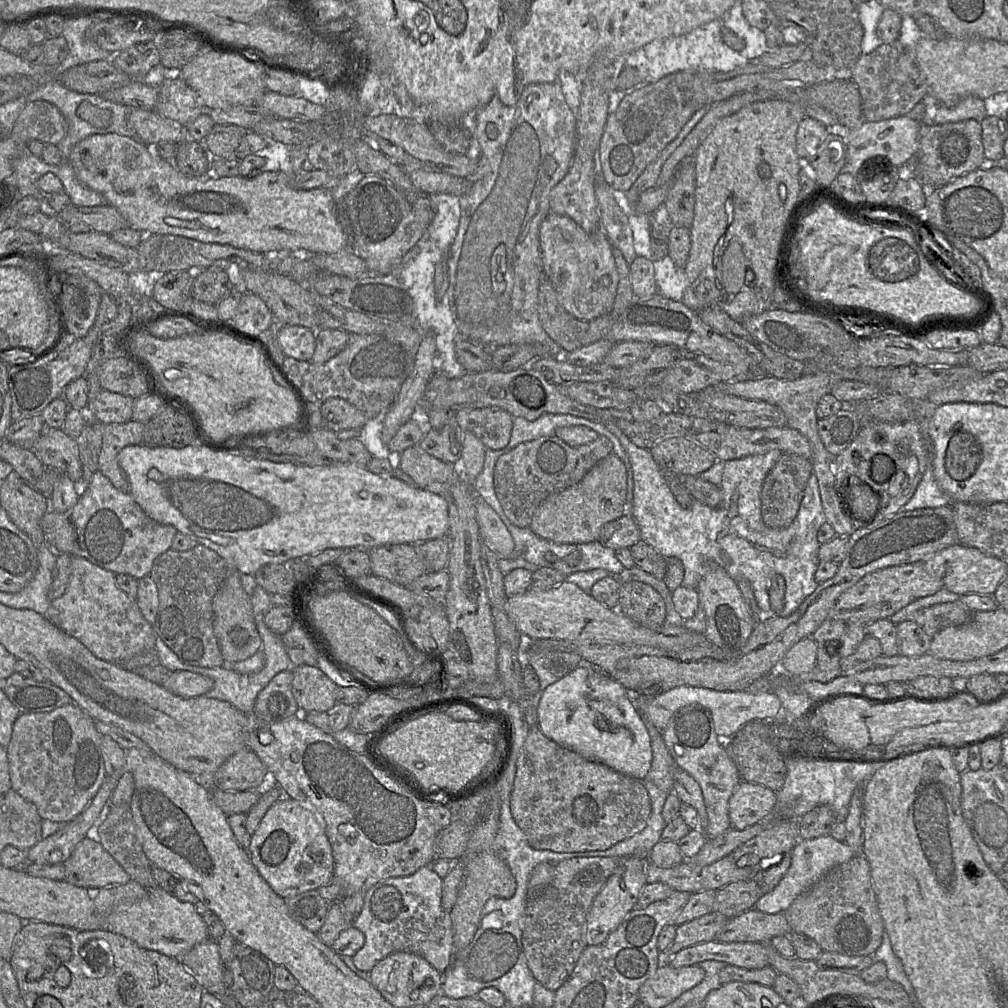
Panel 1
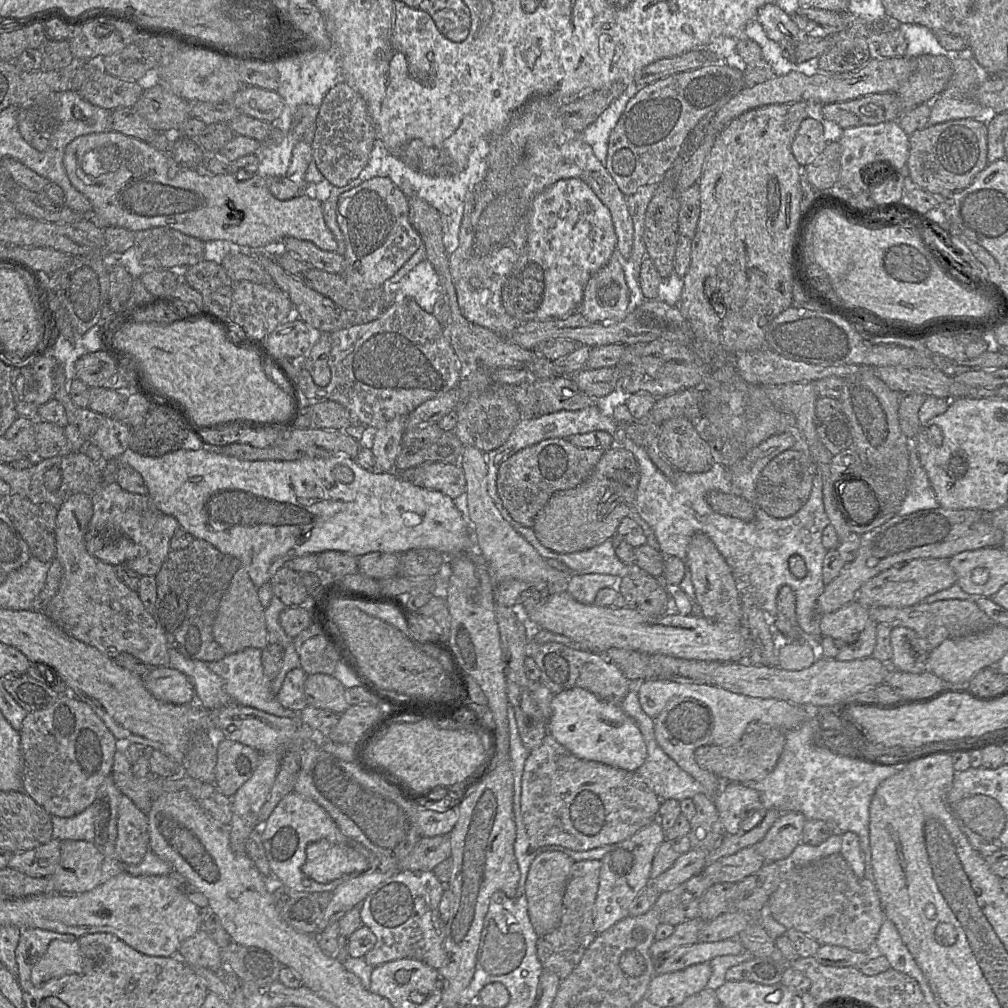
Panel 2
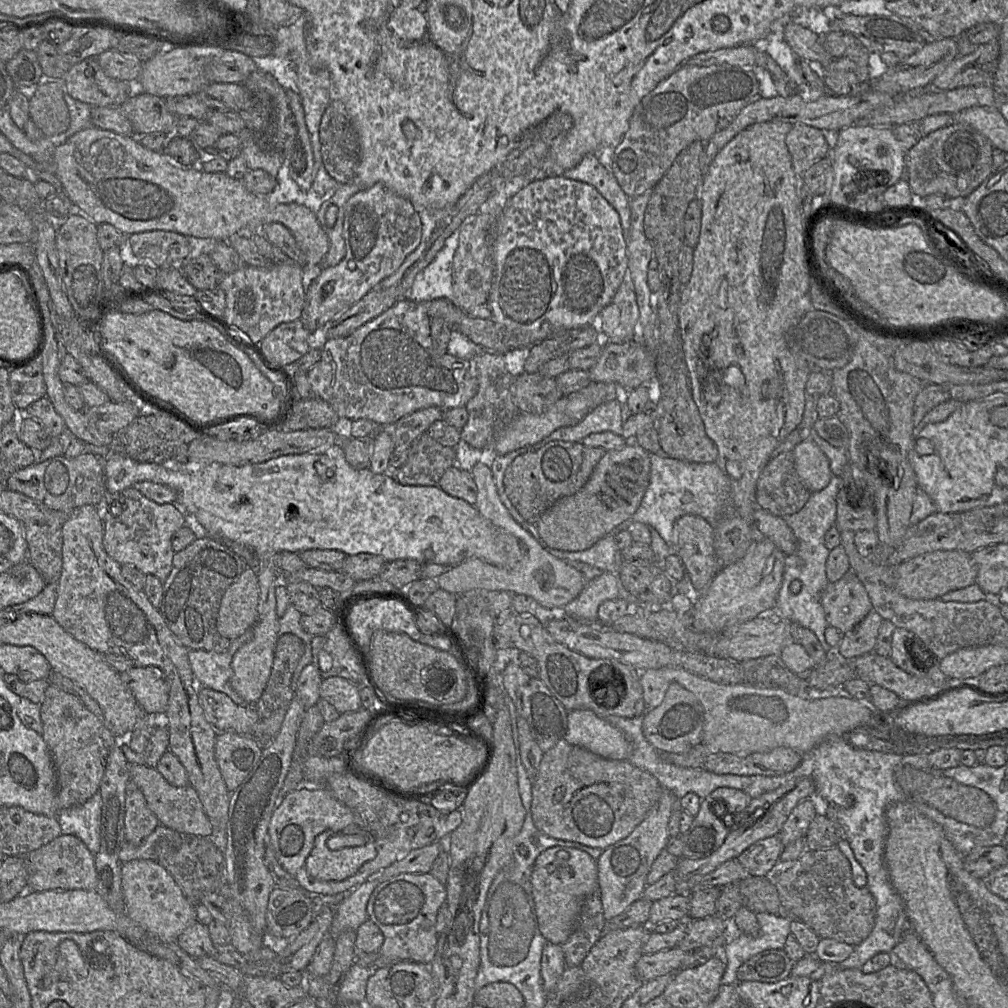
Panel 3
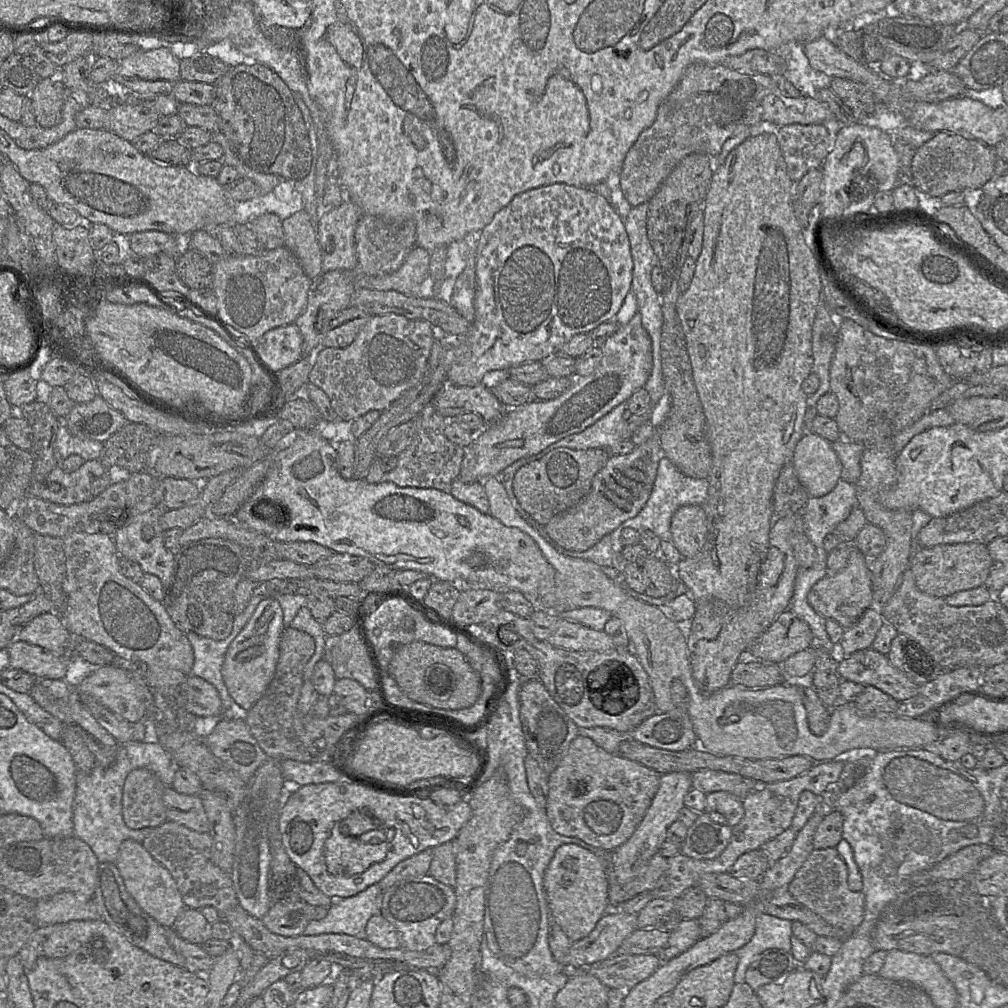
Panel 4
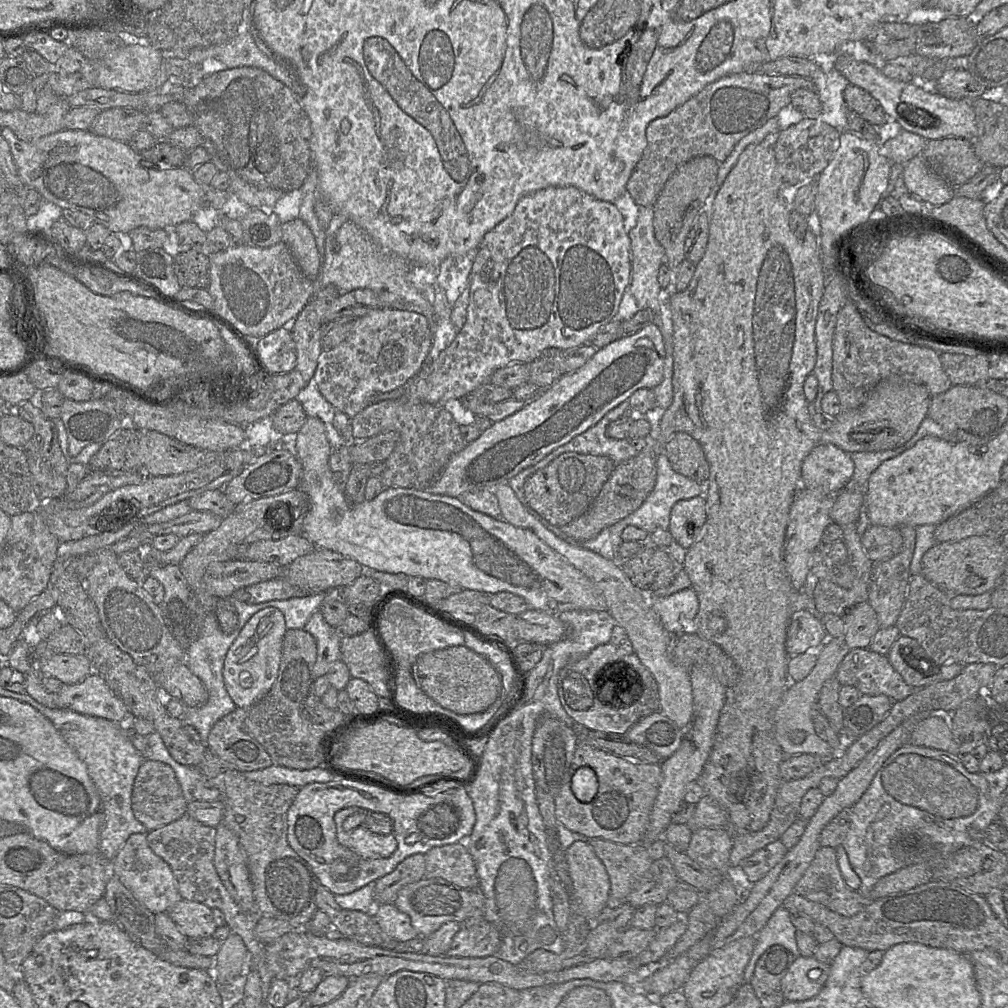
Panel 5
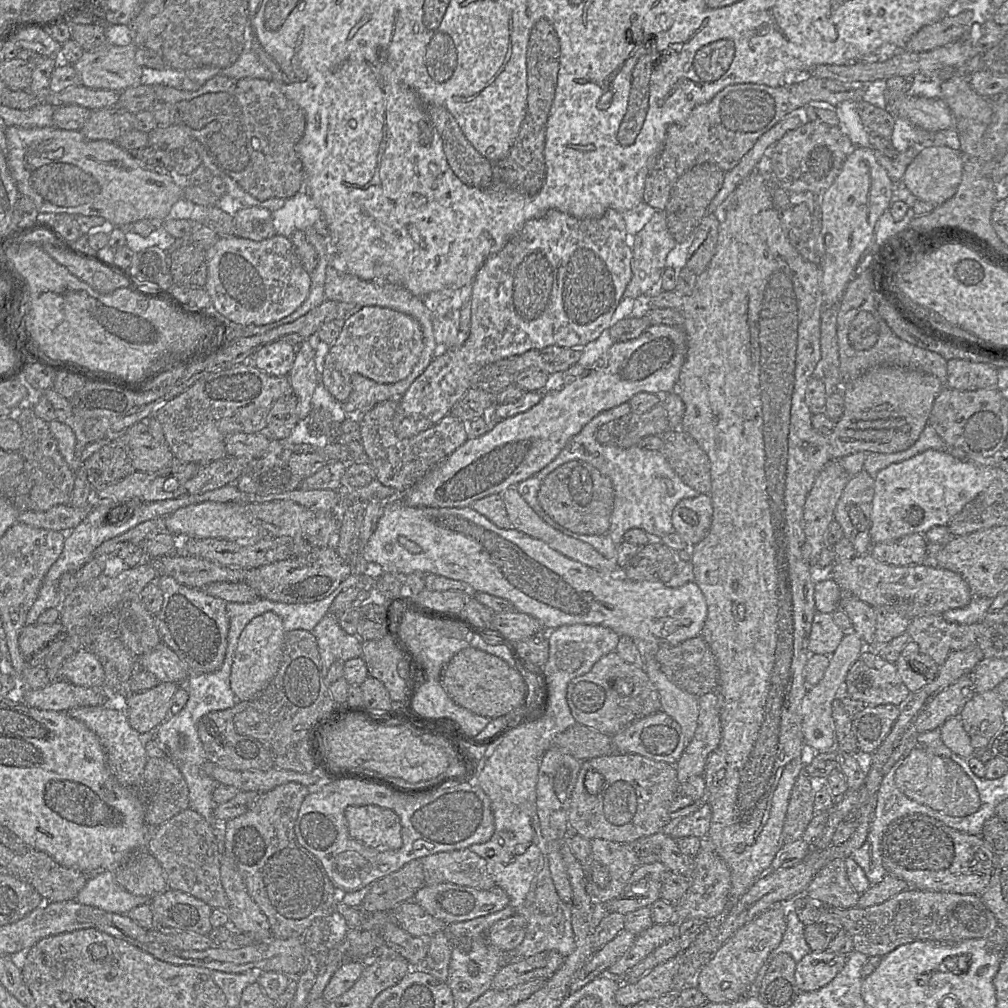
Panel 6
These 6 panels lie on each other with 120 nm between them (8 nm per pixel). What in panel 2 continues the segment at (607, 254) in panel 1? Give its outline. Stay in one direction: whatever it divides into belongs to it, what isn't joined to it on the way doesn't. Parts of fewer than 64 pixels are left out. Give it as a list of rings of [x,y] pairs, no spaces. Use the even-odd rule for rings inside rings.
[[[615,249],[609,262],[591,276],[584,287],[578,312],[591,322],[617,322],[629,313],[629,289],[623,269],[624,259]]]

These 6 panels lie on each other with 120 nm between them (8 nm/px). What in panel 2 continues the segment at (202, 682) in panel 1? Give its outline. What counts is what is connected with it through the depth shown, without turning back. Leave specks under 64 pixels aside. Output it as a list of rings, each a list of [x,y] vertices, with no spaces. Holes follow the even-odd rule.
[[[167,666],[151,668],[143,679],[147,690],[158,700],[175,705],[195,702],[191,681],[177,669]]]

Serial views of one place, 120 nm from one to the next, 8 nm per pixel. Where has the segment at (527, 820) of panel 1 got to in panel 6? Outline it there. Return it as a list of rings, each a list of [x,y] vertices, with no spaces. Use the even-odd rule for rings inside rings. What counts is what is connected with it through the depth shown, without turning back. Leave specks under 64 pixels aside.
[[[614,753],[591,758],[581,763],[568,810],[569,828],[588,840],[598,838],[633,843],[662,832],[669,821],[669,807],[678,792],[675,765],[638,754]],[[590,770],[603,776],[603,786],[595,795],[589,794],[584,786],[585,776]]]

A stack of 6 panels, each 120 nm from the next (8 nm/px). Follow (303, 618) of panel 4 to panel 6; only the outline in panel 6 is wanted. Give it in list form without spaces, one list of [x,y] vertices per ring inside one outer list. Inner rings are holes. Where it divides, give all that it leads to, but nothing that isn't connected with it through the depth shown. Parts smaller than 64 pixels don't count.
[[[327,613],[310,632],[317,640],[323,677],[335,661],[361,656],[362,640],[345,632],[334,614]]]

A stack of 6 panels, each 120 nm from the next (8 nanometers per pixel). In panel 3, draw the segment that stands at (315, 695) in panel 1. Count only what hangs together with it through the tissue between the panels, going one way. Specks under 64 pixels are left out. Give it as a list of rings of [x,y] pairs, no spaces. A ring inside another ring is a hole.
[[[342,677],[323,679],[319,693],[320,698],[332,704],[340,714],[354,712],[362,707],[358,686]]]

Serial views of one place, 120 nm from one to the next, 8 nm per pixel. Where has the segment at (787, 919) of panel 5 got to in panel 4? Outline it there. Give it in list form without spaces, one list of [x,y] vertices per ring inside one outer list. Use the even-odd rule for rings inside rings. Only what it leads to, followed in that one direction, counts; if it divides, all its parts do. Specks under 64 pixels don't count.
[[[758,914],[755,932],[751,940],[735,952],[739,962],[735,971],[735,983],[745,982],[745,973],[753,959],[770,948],[791,952],[792,921],[769,914]]]

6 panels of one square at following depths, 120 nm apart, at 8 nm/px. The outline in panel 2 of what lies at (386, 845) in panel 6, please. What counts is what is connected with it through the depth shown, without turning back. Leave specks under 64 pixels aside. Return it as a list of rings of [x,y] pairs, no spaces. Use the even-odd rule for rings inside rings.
[[[320,839],[307,846],[303,872],[319,883],[341,882],[369,862],[370,851],[361,844],[349,840],[345,844],[334,844],[327,839]]]

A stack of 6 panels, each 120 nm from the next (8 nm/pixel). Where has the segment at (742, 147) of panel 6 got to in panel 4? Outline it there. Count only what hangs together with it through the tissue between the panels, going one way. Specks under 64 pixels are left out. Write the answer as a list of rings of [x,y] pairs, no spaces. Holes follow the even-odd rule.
[[[722,64],[689,65],[676,87],[660,103],[652,125],[641,132],[625,156],[619,172],[620,187],[625,199],[632,207],[648,202],[675,166],[691,153],[704,153],[711,157],[719,155],[724,142],[729,137],[762,120],[761,102],[768,95],[777,95],[776,77],[741,73]]]

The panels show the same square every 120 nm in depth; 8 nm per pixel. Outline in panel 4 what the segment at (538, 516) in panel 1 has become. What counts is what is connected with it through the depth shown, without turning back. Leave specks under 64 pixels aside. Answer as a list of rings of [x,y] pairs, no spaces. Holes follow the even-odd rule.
[[[658,430],[628,454],[610,455],[592,481],[589,493],[574,507],[555,515],[544,527],[549,537],[564,549],[586,551],[624,521],[635,517],[653,489],[658,463],[663,457]]]

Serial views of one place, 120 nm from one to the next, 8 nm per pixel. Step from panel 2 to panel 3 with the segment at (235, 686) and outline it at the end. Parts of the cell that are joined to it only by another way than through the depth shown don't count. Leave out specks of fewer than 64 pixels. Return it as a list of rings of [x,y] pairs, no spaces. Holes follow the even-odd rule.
[[[253,626],[241,636],[231,641],[230,647],[223,653],[203,650],[189,650],[188,657],[195,680],[199,687],[206,687],[227,695],[235,704],[248,706],[247,702],[233,689],[232,659],[237,650],[253,637]]]

